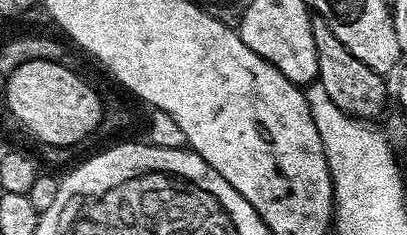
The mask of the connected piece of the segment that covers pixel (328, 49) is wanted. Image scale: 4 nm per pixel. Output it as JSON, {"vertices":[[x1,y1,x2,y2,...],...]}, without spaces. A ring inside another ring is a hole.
{"vertices":[[313,17,312,31,314,48,318,48,318,72,320,73,318,80,326,88,330,100,334,100,334,104,338,104,342,112,354,118,376,120,372,118,378,117,384,110,384,102,389,101,385,79,366,64,362,64,362,60,358,60,358,56,354,56,350,48,346,48,346,44,342,44,342,40,338,40,334,32,330,32,326,20]]}

